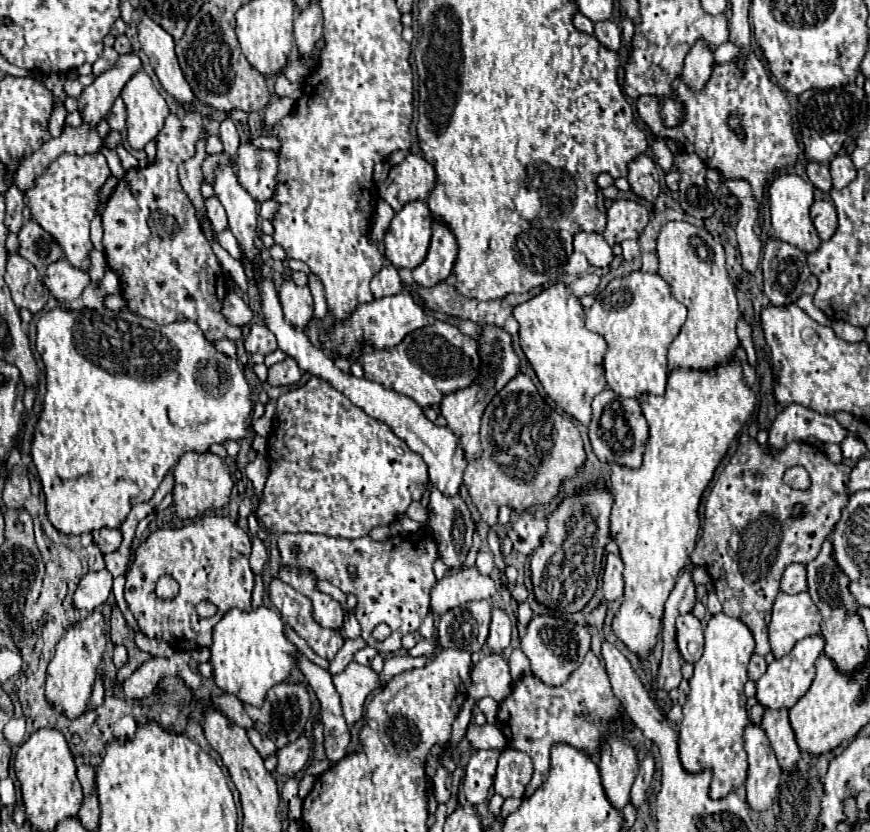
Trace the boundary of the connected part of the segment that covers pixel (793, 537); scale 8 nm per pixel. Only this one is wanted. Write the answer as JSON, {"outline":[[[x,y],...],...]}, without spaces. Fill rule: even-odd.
{"outline":[[[741,435],[739,439],[739,449],[735,455],[729,459],[725,465],[723,473],[719,475],[717,483],[713,485],[707,505],[705,505],[705,527],[701,533],[701,539],[697,541],[695,551],[691,553],[691,561],[695,565],[701,565],[709,571],[715,593],[723,605],[723,613],[729,617],[735,617],[743,621],[751,635],[755,637],[755,653],[757,655],[767,655],[771,651],[769,639],[767,639],[767,627],[771,621],[771,607],[773,601],[779,593],[779,581],[789,563],[809,563],[817,557],[821,551],[823,541],[831,535],[833,525],[837,523],[837,517],[841,517],[841,509],[845,507],[845,501],[849,499],[849,465],[845,463],[833,463],[821,449],[809,445],[809,443],[791,443],[787,445],[781,455],[771,457],[765,447],[761,447],[755,439],[749,439],[747,435]],[[801,465],[807,469],[811,485],[807,491],[801,489],[791,489],[787,487],[781,479],[783,473],[793,467]],[[797,501],[805,501],[809,509],[801,517],[789,517],[789,505],[795,505]]]}

